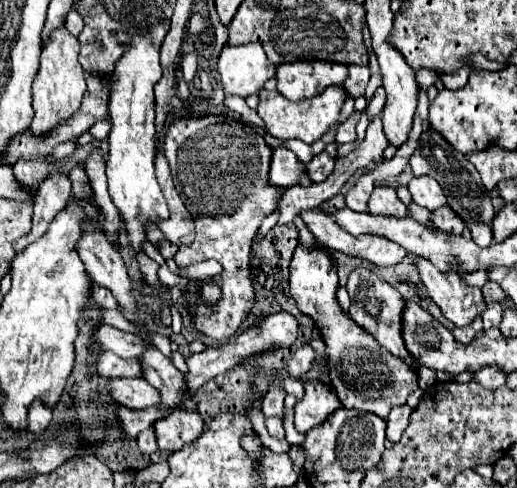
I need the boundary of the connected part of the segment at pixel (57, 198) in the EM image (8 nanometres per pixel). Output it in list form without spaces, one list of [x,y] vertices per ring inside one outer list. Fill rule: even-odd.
[[[48,177],[38,193],[36,193],[36,203],[34,203],[34,217],[32,217],[32,231],[18,239],[16,245],[16,253],[20,253],[28,243],[32,243],[34,239],[38,239],[48,223],[56,217],[56,213],[66,205],[68,197],[72,195],[72,185],[68,177]]]

